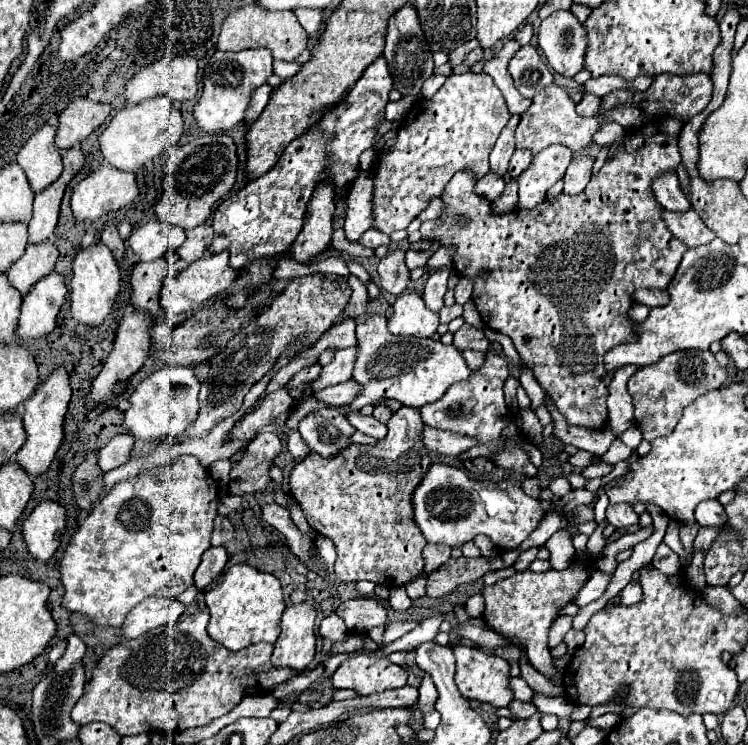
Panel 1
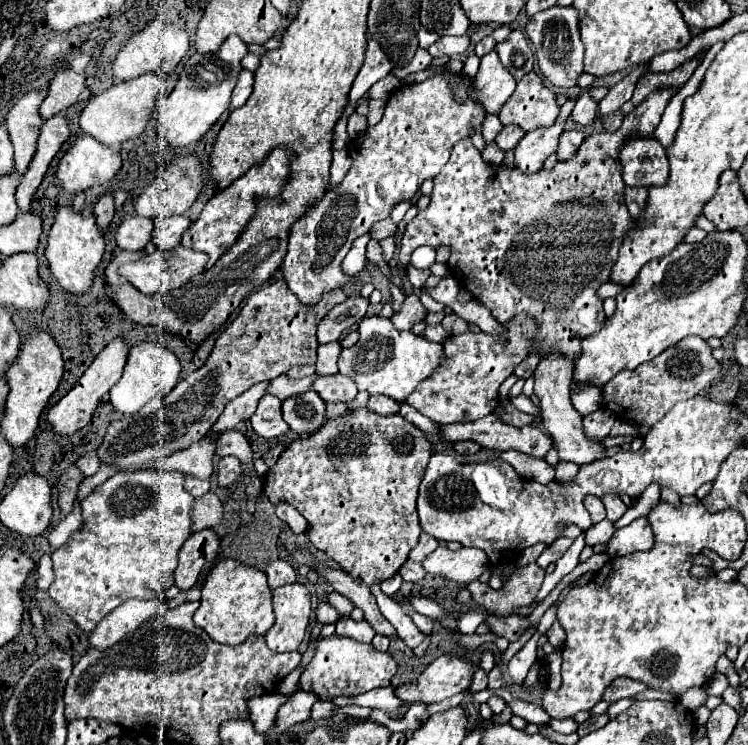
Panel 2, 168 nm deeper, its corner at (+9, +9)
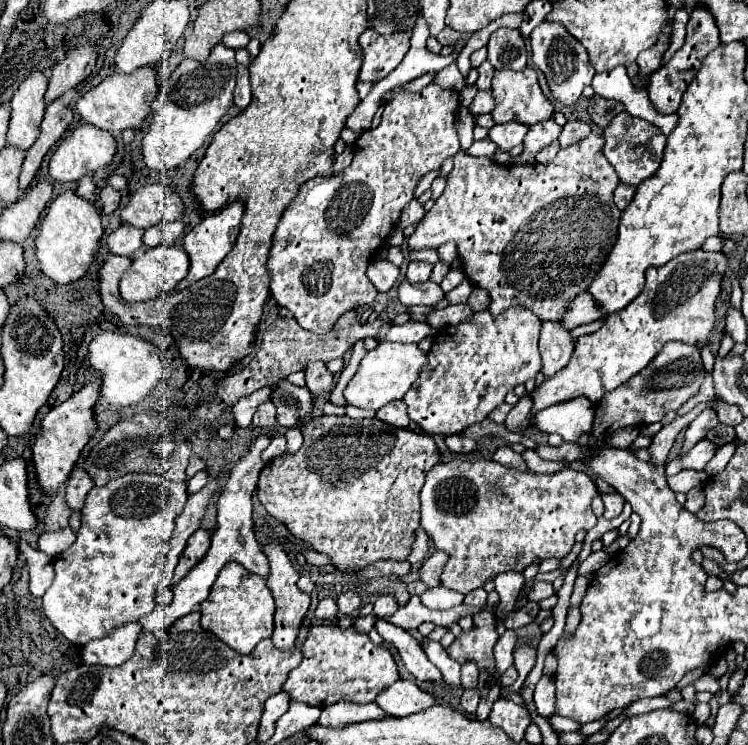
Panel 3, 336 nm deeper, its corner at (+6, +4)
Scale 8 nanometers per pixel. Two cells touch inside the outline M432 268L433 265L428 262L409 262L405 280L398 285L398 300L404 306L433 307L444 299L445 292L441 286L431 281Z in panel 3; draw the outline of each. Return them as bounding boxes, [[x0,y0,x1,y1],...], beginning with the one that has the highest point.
[[405,261,433,284],[398,279,445,307]]

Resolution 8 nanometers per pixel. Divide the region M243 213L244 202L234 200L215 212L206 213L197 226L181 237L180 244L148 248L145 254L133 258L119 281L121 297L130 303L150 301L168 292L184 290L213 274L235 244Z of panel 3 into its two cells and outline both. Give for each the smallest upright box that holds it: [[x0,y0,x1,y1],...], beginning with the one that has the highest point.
[[176,200,245,291],[119,244,189,303]]

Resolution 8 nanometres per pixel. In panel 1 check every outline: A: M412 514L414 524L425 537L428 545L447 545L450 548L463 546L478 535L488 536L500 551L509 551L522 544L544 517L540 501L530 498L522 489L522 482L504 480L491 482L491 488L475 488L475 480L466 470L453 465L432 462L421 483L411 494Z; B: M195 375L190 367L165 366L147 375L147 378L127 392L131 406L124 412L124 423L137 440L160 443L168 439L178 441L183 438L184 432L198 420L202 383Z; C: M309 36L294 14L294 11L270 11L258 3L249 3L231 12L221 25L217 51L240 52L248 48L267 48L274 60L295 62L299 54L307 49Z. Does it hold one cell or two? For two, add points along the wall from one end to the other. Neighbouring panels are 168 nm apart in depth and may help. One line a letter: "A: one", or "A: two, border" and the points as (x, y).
A: one
B: one
C: one

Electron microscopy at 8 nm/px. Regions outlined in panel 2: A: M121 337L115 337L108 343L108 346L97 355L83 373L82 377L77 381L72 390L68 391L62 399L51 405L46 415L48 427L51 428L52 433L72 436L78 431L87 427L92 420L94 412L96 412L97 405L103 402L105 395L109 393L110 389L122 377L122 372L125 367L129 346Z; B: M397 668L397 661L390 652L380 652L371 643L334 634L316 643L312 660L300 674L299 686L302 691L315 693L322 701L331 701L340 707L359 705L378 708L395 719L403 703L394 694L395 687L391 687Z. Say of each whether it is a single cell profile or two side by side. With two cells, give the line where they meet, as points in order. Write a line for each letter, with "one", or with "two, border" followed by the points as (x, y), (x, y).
A: one
B: two, border (390, 686), (373, 688), (351, 696), (341, 694), (331, 702)

